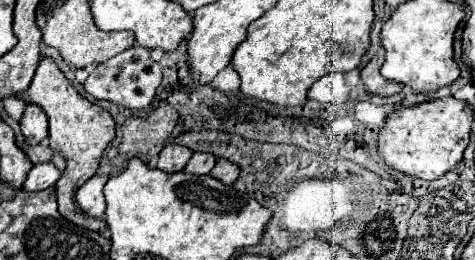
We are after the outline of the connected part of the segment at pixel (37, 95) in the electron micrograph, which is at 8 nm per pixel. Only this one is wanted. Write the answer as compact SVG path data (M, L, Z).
M44 56L38 64L38 70L34 74L34 80L30 82L28 90L16 94L16 98L20 98L26 104L36 104L40 106L46 116L48 116L48 138L50 138L50 148L60 154L66 160L66 170L62 172L62 178L56 182L56 196L58 196L58 210L64 218L68 218L70 222L86 228L86 230L94 230L94 232L104 232L106 220L102 218L88 218L76 204L74 196L76 190L96 174L98 170L98 158L102 156L104 148L112 142L114 138L114 120L108 114L106 108L92 104L90 100L86 100L84 96L80 96L72 82L66 80L66 76L62 74L62 70L56 66L56 62L48 56Z

